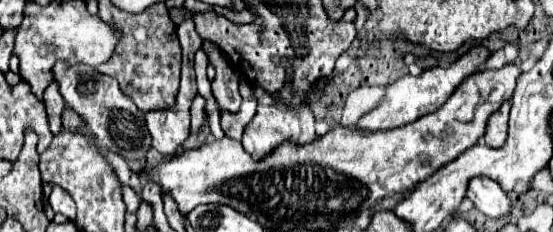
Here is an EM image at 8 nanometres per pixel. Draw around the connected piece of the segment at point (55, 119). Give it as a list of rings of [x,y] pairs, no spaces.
[[[53,81],[53,83],[45,89],[43,101],[45,101],[47,113],[49,113],[51,131],[53,131],[53,135],[55,135],[55,133],[59,133],[59,129],[61,129],[61,113],[63,113],[63,109],[65,109],[65,101],[63,101],[63,97],[61,97],[61,93],[59,93],[57,81]]]

